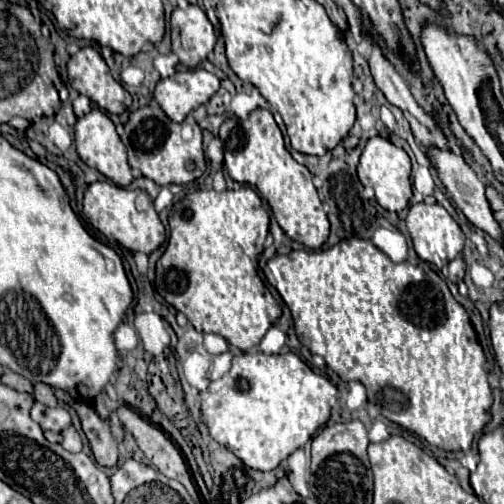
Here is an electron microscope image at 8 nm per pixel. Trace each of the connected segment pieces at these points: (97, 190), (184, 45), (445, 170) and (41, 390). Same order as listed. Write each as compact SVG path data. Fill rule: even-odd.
M95 181L95 183L87 185L85 199L83 199L83 213L89 219L89 223L95 229L99 229L105 237L119 241L123 247L127 247L131 251L141 251L141 253L149 255L165 241L165 227L153 207L143 213L137 211L135 197L137 197L137 191L133 191L133 189L123 189L109 181Z
M199 5L175 9L171 13L173 53L185 67L197 67L215 47L215 31Z
M429 147L427 153L429 153L429 157L431 157L433 167L437 169L437 175L439 175L439 179L441 179L441 183L445 185L445 189L447 189L447 193L451 195L451 199L455 201L455 205L463 211L463 215L465 215L475 227L479 227L479 229L483 229L485 233L489 233L495 241L503 241L503 239L501 239L501 227L499 227L499 223L495 221L493 211L491 211L487 199L485 199L485 183L483 183L483 179L477 175L477 171L471 169L471 167L465 163L465 159L463 159L461 155L455 155L451 149Z
M37 383L37 385L35 385L33 397L35 397L35 401L39 401L39 403L43 403L43 405L47 405L47 407L57 407L57 405L59 405L57 397L53 395L53 389L51 389L49 385L43 385L43 383Z

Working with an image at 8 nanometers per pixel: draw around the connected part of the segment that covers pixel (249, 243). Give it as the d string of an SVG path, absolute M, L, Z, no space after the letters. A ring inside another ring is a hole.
M251 187L237 191L213 191L199 189L177 201L169 213L169 241L157 263L155 289L173 305L185 313L189 323L201 333L217 333L225 337L233 347L249 351L259 345L267 329L281 316L281 308L257 273L257 259L263 253L269 229L269 215L263 209L259 195Z

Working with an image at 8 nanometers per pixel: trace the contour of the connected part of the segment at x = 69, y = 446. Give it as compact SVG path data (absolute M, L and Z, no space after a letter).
M71 425L69 429L65 429L65 431L61 431L61 435L63 435L63 447L67 449L67 451L71 451L71 453L79 453L81 451L81 437L79 437L79 433L75 431L75 427Z

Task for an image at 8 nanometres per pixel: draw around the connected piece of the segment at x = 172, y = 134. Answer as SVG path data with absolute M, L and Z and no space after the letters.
M147 105L137 111L131 111L129 121L125 123L123 143L127 147L129 165L139 169L143 177L153 179L157 185L165 187L171 183L189 183L205 171L205 157L203 157L203 135L192 114L182 123L173 123L161 111L159 105Z

